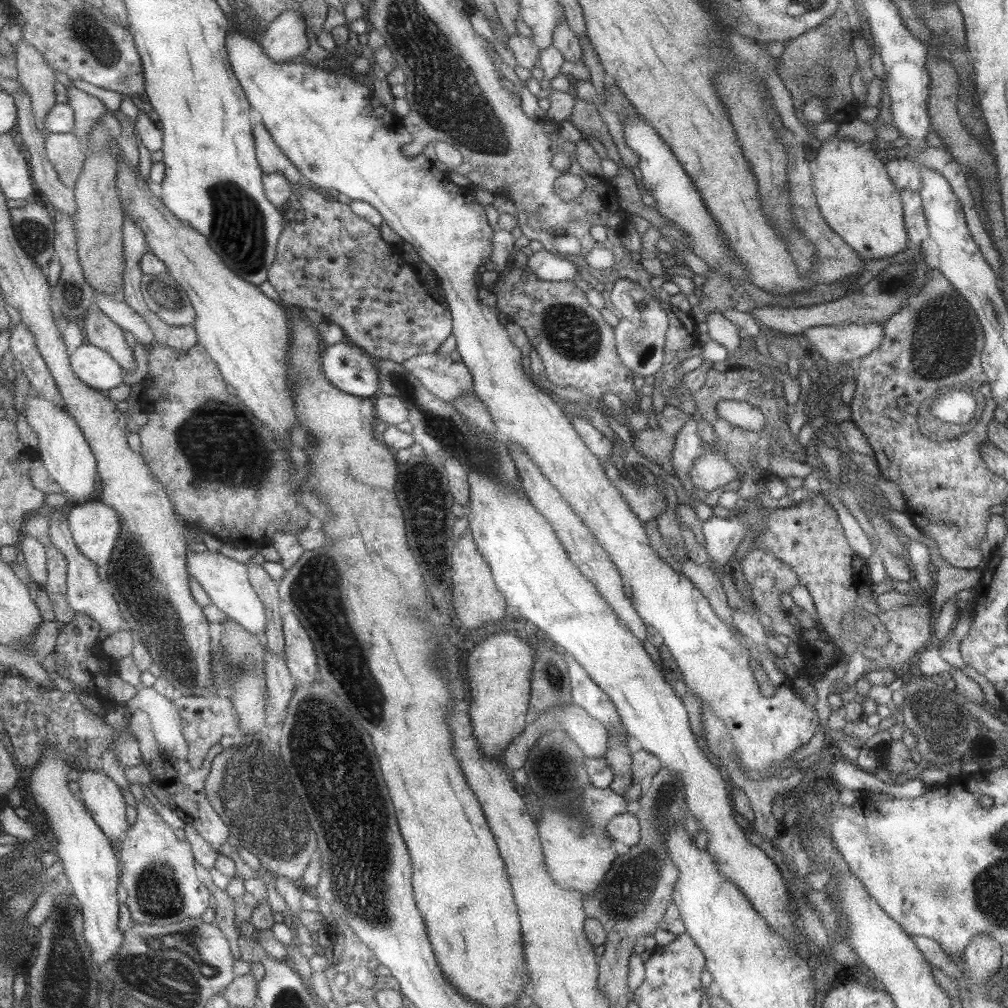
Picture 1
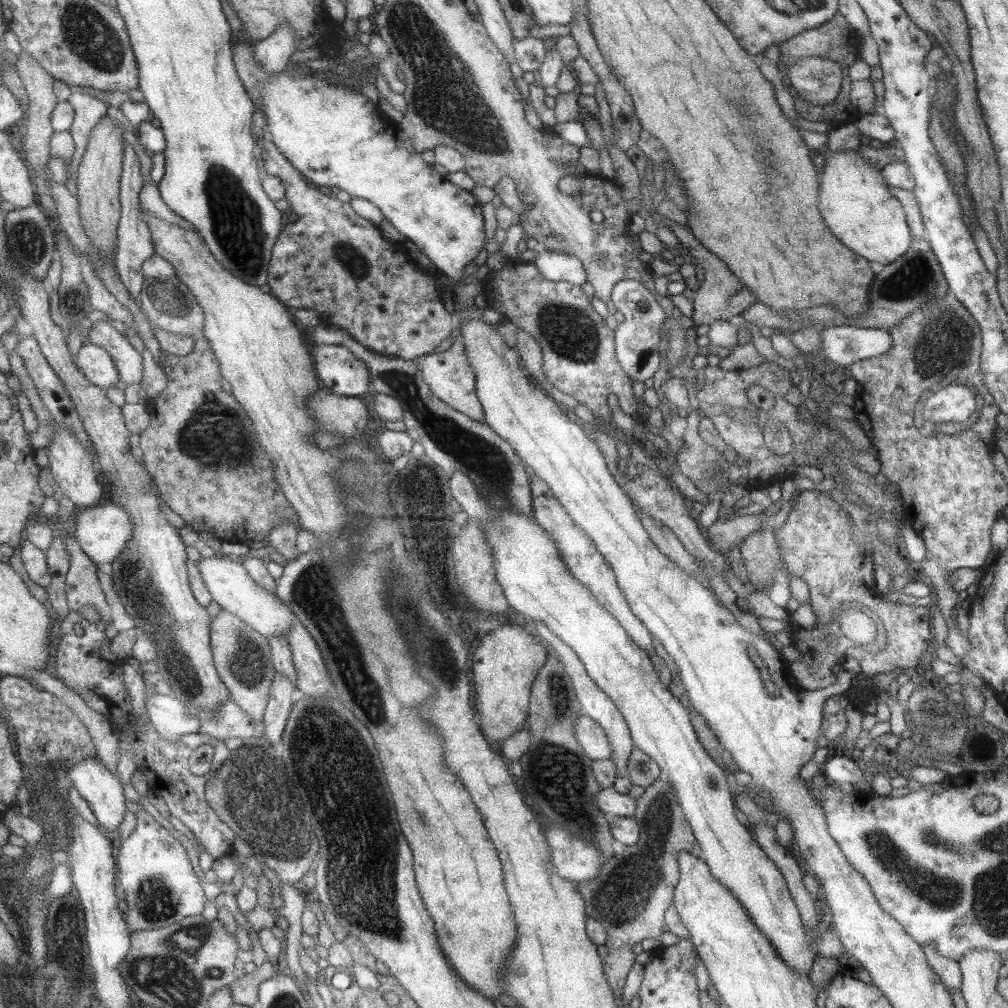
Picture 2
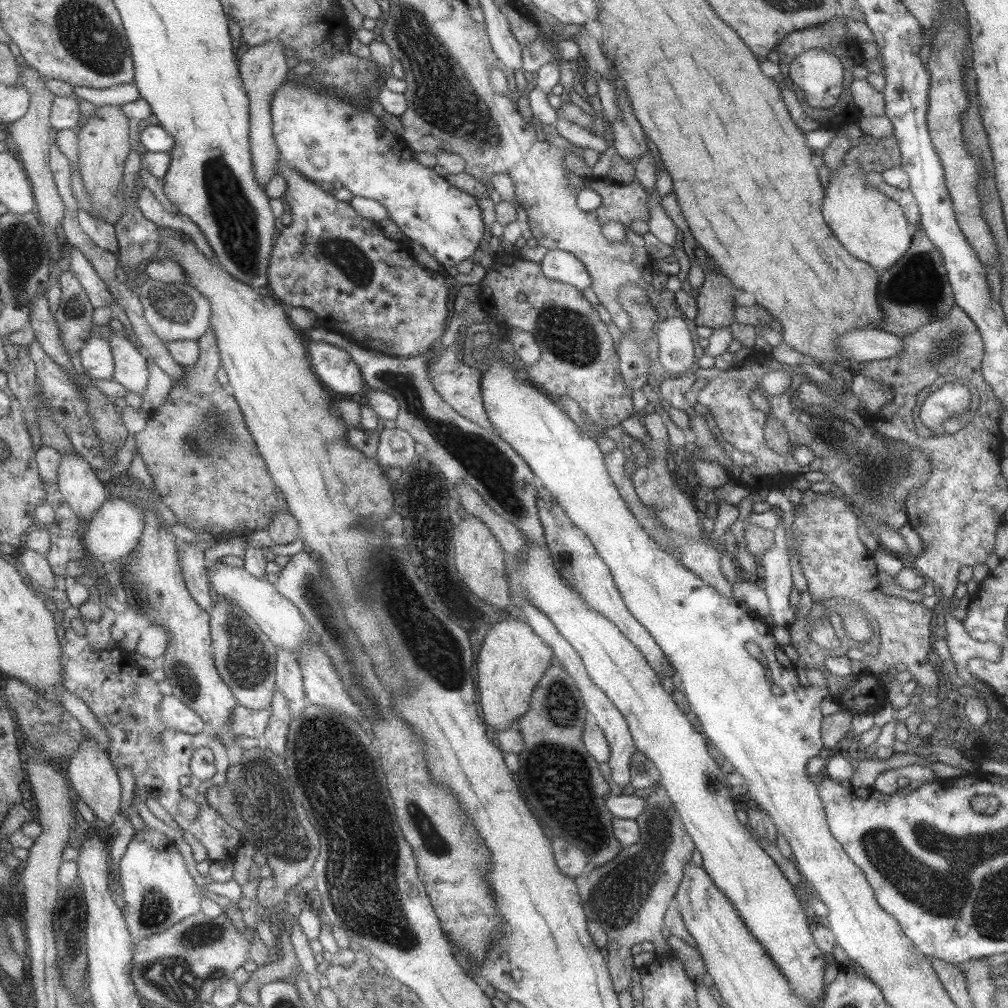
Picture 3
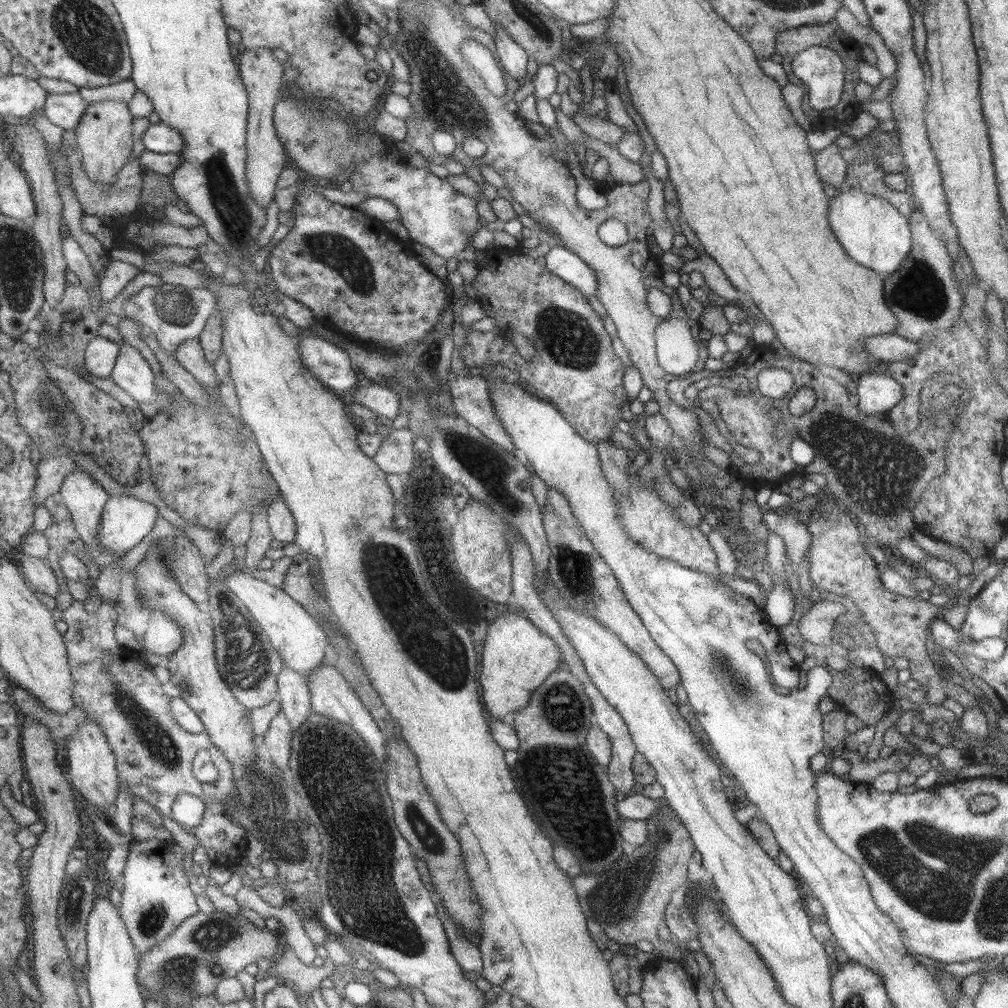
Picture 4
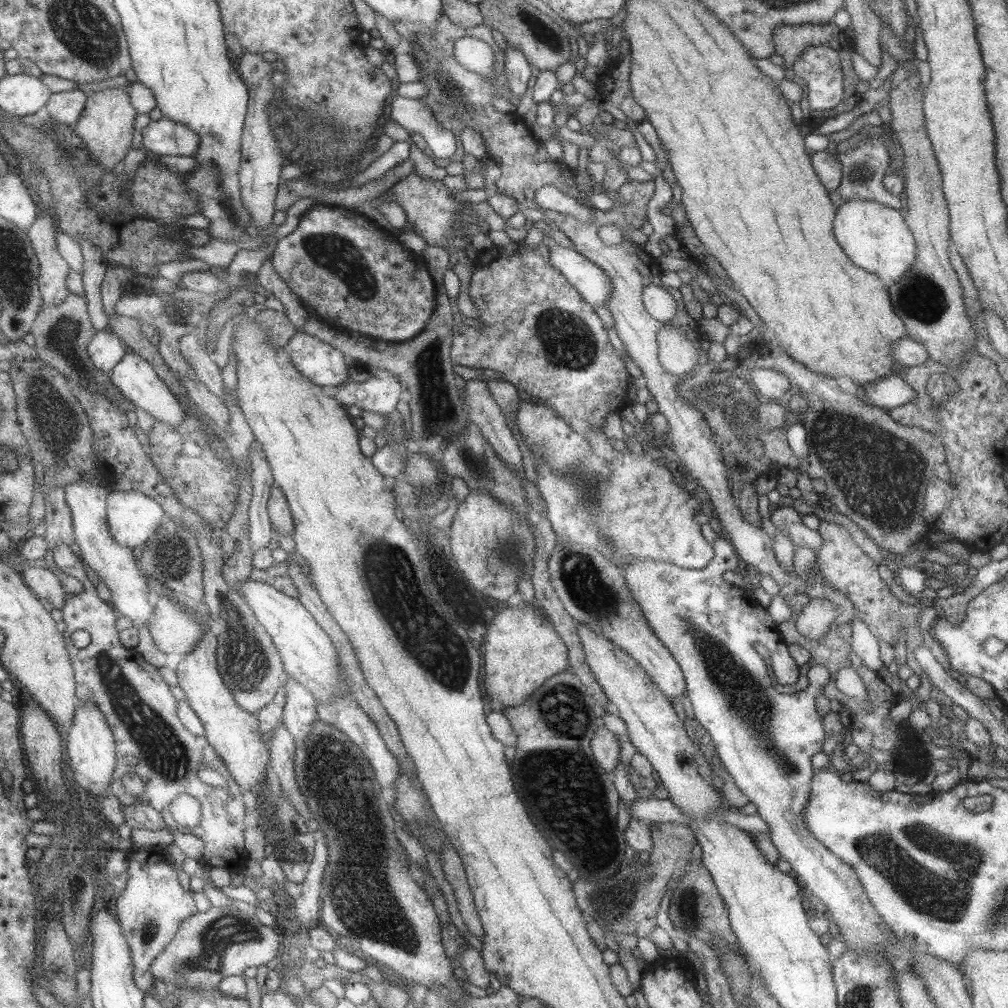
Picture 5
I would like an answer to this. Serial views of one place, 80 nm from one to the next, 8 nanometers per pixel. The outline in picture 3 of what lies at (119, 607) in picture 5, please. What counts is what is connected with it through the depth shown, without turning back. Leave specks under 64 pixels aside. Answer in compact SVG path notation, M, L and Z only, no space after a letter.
M79 453L62 454L61 464L58 472L59 491L65 497L65 500L73 507L73 510L80 516L81 530L84 534L91 519L94 518L103 504L109 498L108 488L104 482L97 478L93 465Z

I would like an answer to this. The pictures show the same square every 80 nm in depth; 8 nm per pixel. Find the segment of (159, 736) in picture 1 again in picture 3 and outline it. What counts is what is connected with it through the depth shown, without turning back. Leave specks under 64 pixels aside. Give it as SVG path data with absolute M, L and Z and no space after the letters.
M171 694L163 696L163 700L159 702L159 714L165 722L165 727L169 729L187 734L198 734L206 730L201 718Z

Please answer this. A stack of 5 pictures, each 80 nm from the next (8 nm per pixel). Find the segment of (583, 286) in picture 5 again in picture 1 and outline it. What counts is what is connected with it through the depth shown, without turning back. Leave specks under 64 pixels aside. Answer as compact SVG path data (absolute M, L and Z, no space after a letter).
M547 249L533 252L527 268L539 279L547 281L572 281L580 277L574 259L565 258Z

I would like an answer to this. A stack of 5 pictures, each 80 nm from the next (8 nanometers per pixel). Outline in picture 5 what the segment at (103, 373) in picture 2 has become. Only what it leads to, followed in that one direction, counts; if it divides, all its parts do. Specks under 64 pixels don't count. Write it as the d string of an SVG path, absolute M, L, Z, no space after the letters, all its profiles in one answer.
M101 330L95 335L88 347L91 361L103 372L108 374L126 355L126 344L121 336Z

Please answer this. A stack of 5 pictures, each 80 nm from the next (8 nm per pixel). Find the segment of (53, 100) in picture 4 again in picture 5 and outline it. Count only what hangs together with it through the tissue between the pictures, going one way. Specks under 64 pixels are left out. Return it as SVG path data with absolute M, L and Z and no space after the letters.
M78 88L53 93L45 107L51 118L58 120L61 124L75 127L85 112L88 97L87 92L82 92Z

